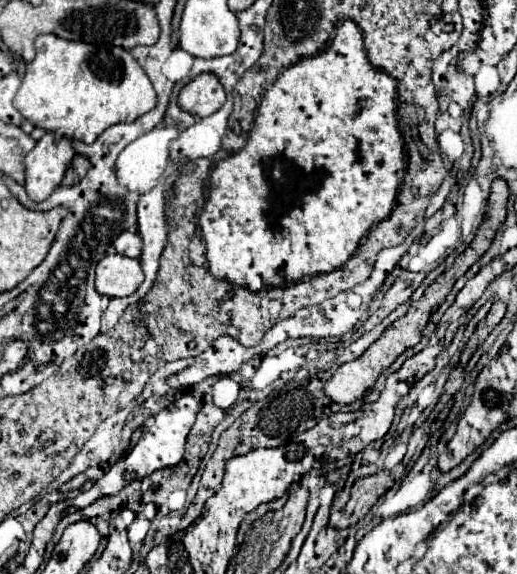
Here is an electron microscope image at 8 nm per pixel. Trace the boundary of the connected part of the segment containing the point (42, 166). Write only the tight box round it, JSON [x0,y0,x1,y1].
[24,133,76,203]

